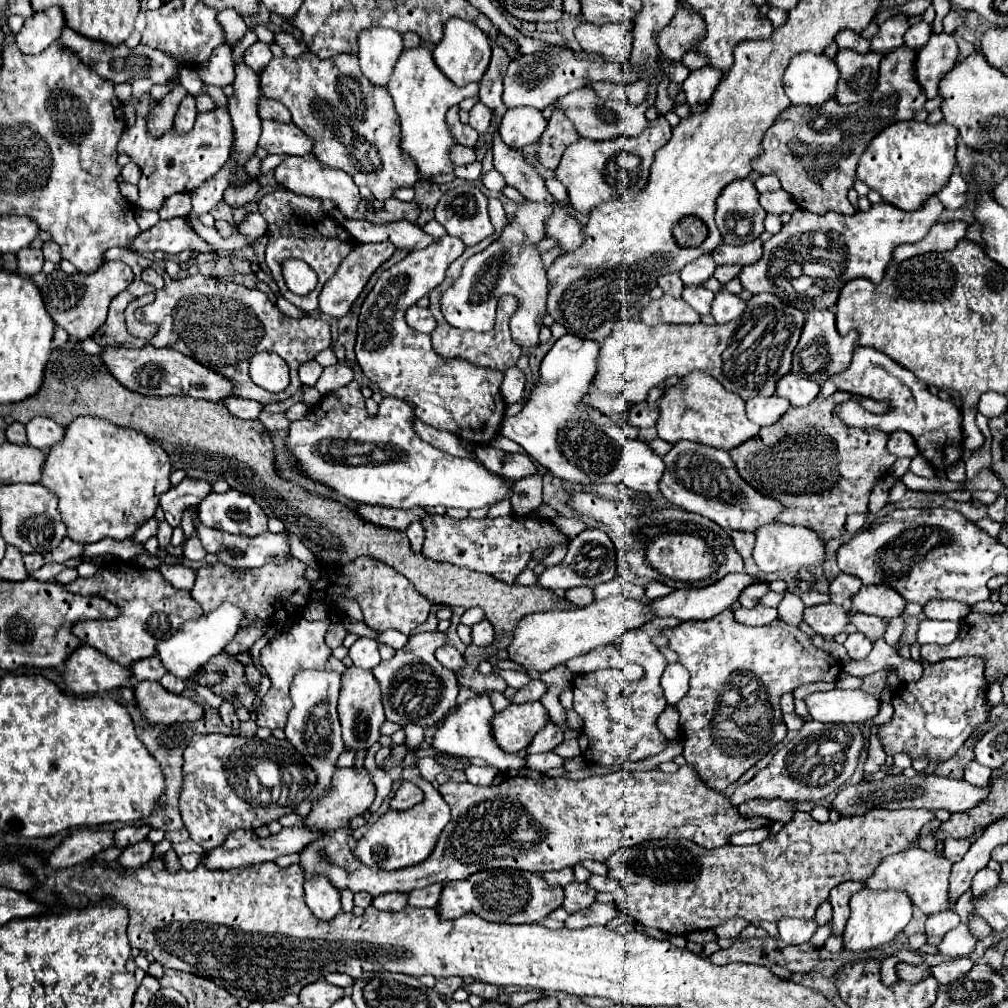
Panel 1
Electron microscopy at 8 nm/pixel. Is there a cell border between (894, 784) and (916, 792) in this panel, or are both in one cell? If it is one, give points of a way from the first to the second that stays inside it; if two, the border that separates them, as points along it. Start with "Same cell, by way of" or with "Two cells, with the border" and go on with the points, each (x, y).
Same cell, by way of (905, 787)

